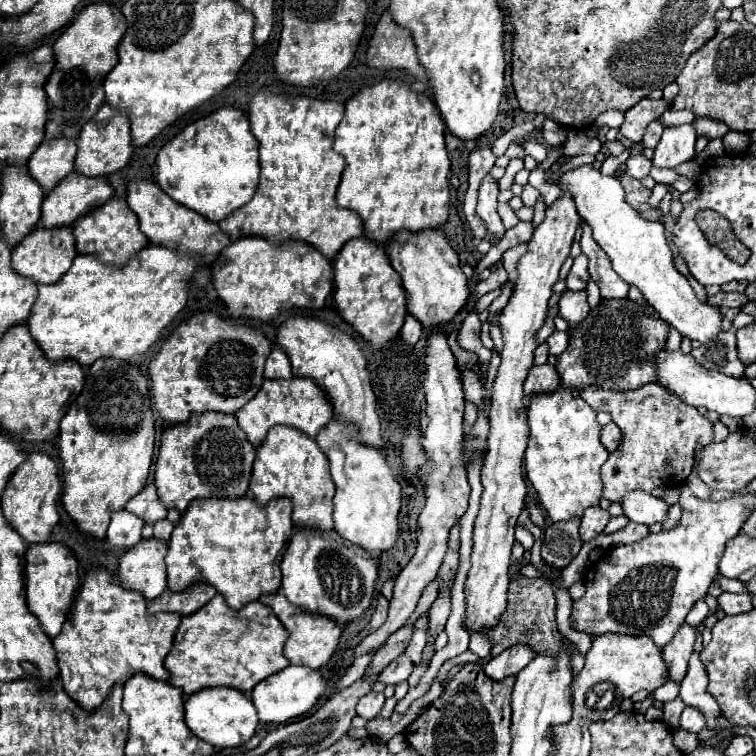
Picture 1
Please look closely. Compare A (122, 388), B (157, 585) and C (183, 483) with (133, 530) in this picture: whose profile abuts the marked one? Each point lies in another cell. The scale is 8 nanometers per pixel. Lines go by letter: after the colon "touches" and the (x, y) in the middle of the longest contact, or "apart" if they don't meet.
A: touches (110, 520)
B: touches (133, 545)
C: apart

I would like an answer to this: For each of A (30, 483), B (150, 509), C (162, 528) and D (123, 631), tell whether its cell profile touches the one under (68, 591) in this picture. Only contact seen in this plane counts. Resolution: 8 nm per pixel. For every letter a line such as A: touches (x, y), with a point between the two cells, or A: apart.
A: touches (37, 542)
B: apart
C: apart
D: touches (70, 608)

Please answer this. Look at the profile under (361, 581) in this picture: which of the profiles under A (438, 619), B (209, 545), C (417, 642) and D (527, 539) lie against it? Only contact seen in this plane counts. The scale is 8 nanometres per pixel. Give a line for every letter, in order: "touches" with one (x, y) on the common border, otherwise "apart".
A: apart
B: touches (282, 555)
C: apart
D: apart

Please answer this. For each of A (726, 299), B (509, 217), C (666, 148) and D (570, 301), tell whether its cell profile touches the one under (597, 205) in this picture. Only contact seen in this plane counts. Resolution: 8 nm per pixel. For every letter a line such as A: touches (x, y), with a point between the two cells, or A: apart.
A: touches (712, 304)
B: apart
C: apart
D: apart

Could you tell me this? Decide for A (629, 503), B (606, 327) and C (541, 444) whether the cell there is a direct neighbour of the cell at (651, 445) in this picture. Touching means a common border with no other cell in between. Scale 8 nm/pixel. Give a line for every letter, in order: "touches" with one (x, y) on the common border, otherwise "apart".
A: touches (633, 491)
B: touches (616, 390)
C: touches (600, 475)

